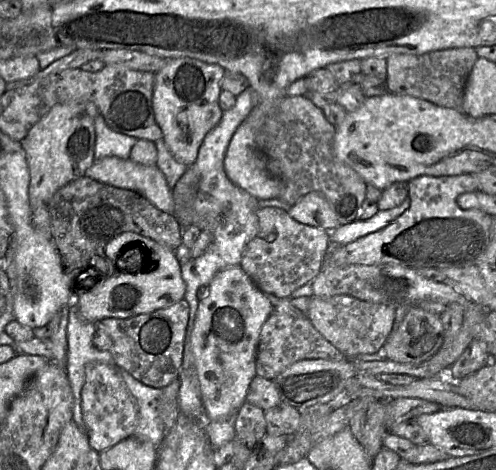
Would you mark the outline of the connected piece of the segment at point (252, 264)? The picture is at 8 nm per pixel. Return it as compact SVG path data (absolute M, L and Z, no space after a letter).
M259 208L257 216L259 230L245 245L240 267L264 294L290 298L295 290L311 283L318 275L331 242L329 233L294 220L280 208Z

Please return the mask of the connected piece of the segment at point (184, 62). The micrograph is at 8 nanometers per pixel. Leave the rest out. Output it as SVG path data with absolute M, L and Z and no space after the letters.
M192 58L168 60L166 65L155 73L152 106L157 124L162 130L166 146L174 158L187 167L193 165L206 135L220 122L224 112L219 107L220 83L225 69L219 65L207 64Z

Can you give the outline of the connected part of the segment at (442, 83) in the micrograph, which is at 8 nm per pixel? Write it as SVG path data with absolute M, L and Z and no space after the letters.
M458 47L435 50L424 54L392 54L386 58L387 88L457 111L462 109L465 86L478 59L475 48Z

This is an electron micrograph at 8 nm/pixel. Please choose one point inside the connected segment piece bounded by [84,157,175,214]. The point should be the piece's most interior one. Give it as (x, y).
(149, 181)

